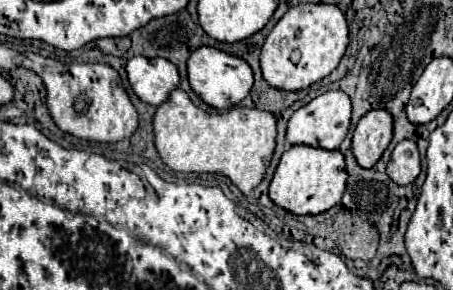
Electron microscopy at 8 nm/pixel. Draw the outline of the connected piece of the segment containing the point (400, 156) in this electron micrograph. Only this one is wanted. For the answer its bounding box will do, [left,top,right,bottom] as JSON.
[387,139,419,185]

